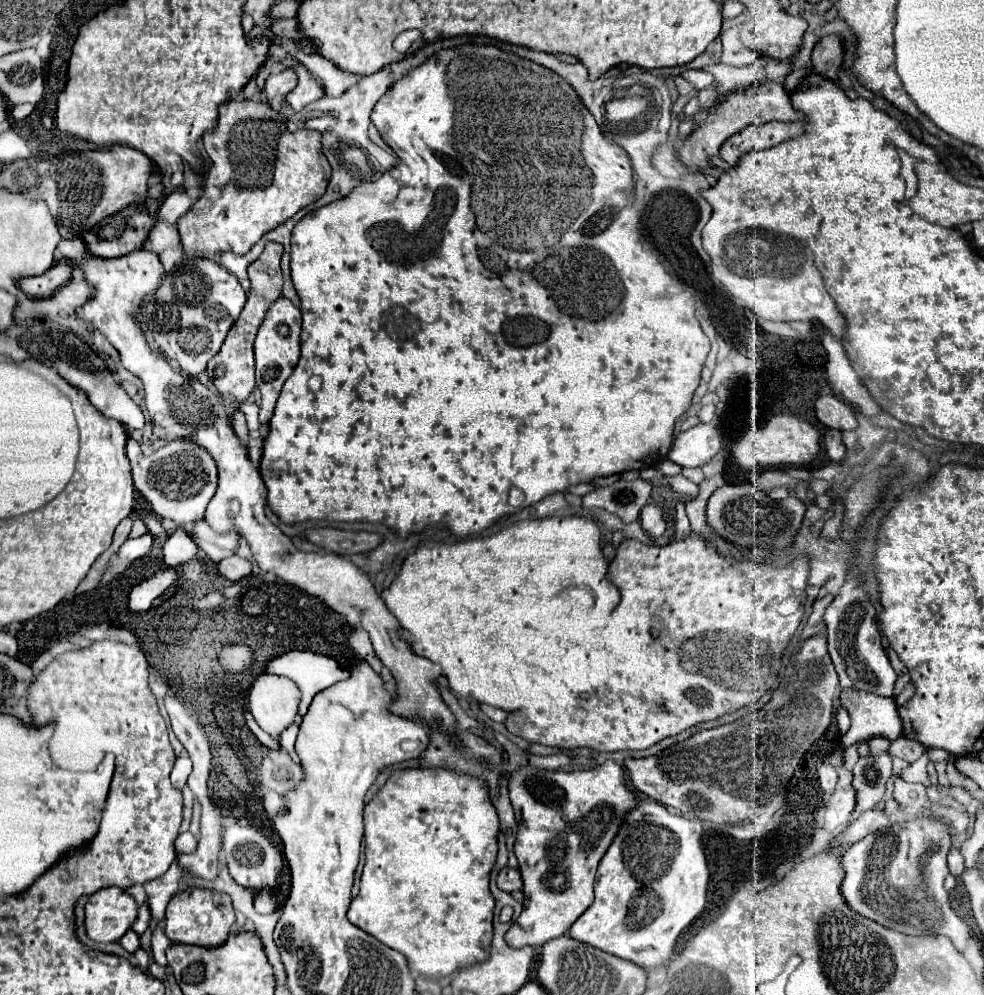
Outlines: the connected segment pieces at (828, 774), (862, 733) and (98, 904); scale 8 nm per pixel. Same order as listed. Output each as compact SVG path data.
M822 764L822 766L818 768L818 780L820 780L820 784L822 784L822 790L828 792L828 794L832 794L834 788L836 788L836 782L838 782L836 770L834 770L832 766L828 766L828 764Z
M844 690L840 692L840 702L852 720L850 730L842 738L846 748L876 736L888 740L902 736L902 720L898 718L898 708L892 698L860 690Z
M102 888L86 902L86 932L94 942L118 942L138 916L136 900L122 888Z

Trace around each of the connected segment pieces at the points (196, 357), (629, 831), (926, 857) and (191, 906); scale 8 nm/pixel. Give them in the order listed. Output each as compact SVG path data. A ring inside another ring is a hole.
M186 258L162 278L154 298L146 304L148 328L164 354L176 360L186 374L196 376L206 370L208 360L220 350L244 304L246 294L236 276L208 258Z
M642 800L634 812L630 812L614 838L612 846L604 854L594 882L596 900L592 906L572 924L570 936L586 942L594 948L622 956L642 968L656 968L672 958L680 932L704 910L706 888L710 880L708 862L702 848L702 822L686 820L670 814L666 806L654 800Z
M920 814L914 820L874 832L852 844L842 856L842 868L846 872L842 894L854 912L886 928L904 934L946 934L956 940L956 930L968 926L954 916L948 892L944 890L948 850L950 830L942 820L930 814Z
M188 888L172 896L166 908L166 936L176 944L196 944L196 946L220 946L224 944L230 928L234 924L234 908L230 896L218 894L204 888Z

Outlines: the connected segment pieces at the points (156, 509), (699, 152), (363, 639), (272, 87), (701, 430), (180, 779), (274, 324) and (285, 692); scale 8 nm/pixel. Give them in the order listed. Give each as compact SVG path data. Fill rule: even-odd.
M128 440L126 456L132 464L134 488L152 506L152 512L174 520L178 526L202 520L208 502L216 492L216 464L210 454L192 442L170 442L158 452L144 456L136 440Z
M764 82L764 84L750 86L742 94L740 94L740 90L732 92L732 94L728 94L726 102L720 102L712 110L708 110L708 116L704 118L704 122L700 122L698 128L678 148L678 158L688 170L698 172L704 166L708 166L708 158L710 156L718 154L718 148L722 146L722 142L726 138L730 138L732 134L740 132L748 124L766 124L766 122L772 122L772 120L780 120L780 122L802 120L802 114L792 108L790 96L788 96L788 92L784 90L782 84Z
M354 630L354 632L350 634L350 646L352 646L352 650L354 650L360 658L364 658L364 660L380 674L382 662L380 662L380 658L374 654L374 648L372 648L372 644L370 644L370 638L368 638L368 634L366 634L364 630Z
M282 70L278 74L270 74L264 86L266 102L272 102L276 96L286 96L296 86L296 74L292 70Z
M696 424L694 428L674 436L668 460L680 466L704 466L722 448L718 428L714 424Z
M176 758L176 764L174 764L174 770L170 774L170 780L172 780L172 786L174 788L184 788L186 786L186 780L192 772L192 762L190 758Z
M280 296L266 312L264 322L260 324L260 330L256 334L254 352L256 352L256 386L262 392L262 404L260 404L260 422L268 426L270 418L274 416L274 406L280 396L282 384L292 374L298 358L300 358L300 310L284 296Z
M258 674L250 686L250 712L258 726L278 738L298 714L300 688L284 676Z

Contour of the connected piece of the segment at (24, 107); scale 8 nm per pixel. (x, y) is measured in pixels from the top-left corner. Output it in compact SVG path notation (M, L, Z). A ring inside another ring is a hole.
M18 104L18 106L10 106L10 108L8 108L8 114L10 114L14 120L22 120L22 118L26 118L32 110L34 110L32 104Z

